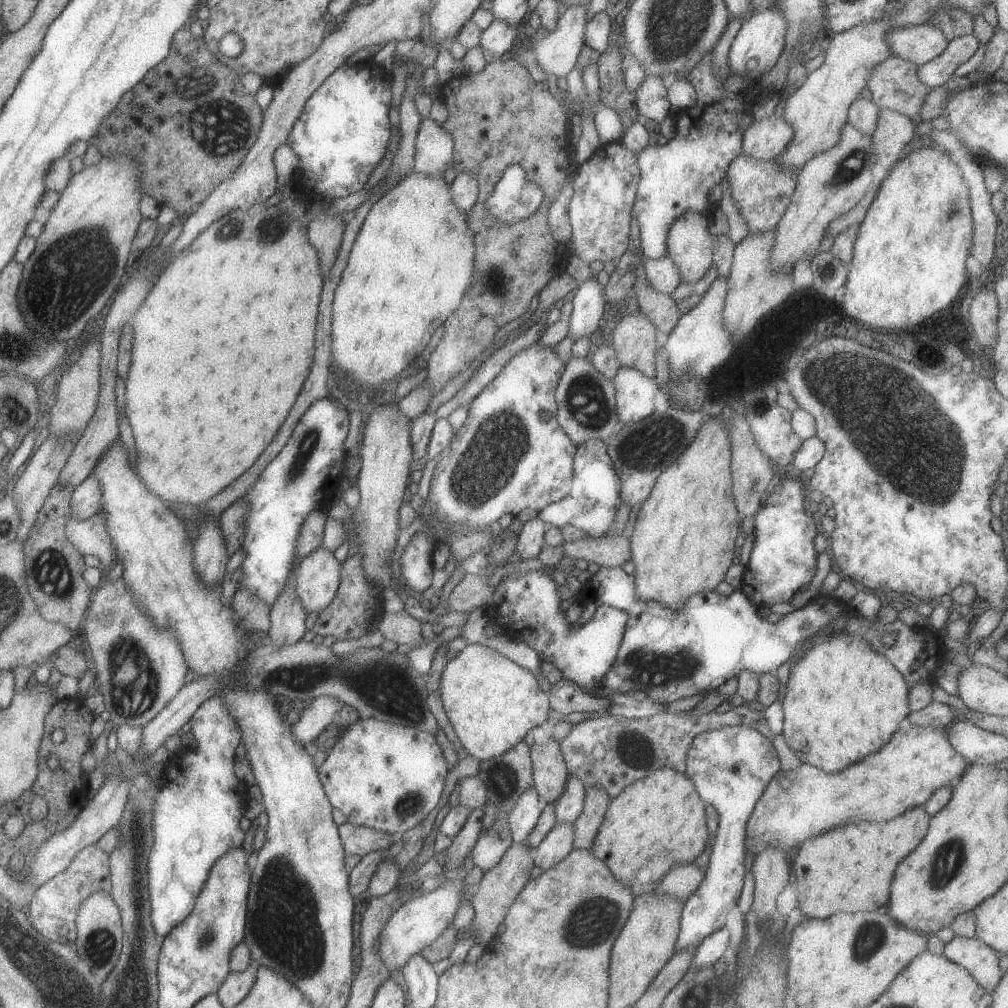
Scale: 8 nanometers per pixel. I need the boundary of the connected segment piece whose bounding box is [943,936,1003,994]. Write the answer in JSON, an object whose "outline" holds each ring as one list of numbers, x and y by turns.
{"outline":[[955,936,945,943,943,955,962,968,966,968,972,978,990,994,1002,980,1000,954,978,937]]}

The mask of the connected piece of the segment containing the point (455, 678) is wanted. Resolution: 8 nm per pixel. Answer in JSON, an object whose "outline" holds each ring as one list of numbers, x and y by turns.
{"outline":[[468,643,464,649,447,662,440,679,440,698,444,710,463,748,481,761,492,760,495,756,512,748,527,732,548,719,551,708,549,696,540,688,539,680,525,669,499,653,496,649,479,643]]}

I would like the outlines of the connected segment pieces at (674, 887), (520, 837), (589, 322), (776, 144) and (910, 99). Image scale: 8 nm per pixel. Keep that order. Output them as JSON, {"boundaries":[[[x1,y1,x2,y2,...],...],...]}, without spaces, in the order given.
{"boundaries":[[[693,862,676,865,665,874,654,893,674,895,686,902,690,893,698,888,704,877,705,873,700,872]],[[534,785,520,795,507,818,514,843,528,842,545,805]],[[595,274,580,283,572,300,573,311,568,334,576,340,601,330,606,308,603,289]],[[769,113,767,117,753,120,743,130,743,152,759,161,774,161,786,150,793,128,782,118]],[[892,55,876,63,869,70,867,80,868,90,872,93,872,100,878,108,884,107,901,112,903,115,909,116,909,119,915,122,915,126,922,123,920,109,924,97,930,92,930,89,918,78,917,68,917,64]]]}

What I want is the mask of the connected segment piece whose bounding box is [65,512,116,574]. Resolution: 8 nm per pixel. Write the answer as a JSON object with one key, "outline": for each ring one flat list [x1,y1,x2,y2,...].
{"outline":[[102,512,92,515,88,520,67,520,66,536,80,554,97,556,102,562,104,573,115,564,115,550,107,535,105,516]]}

